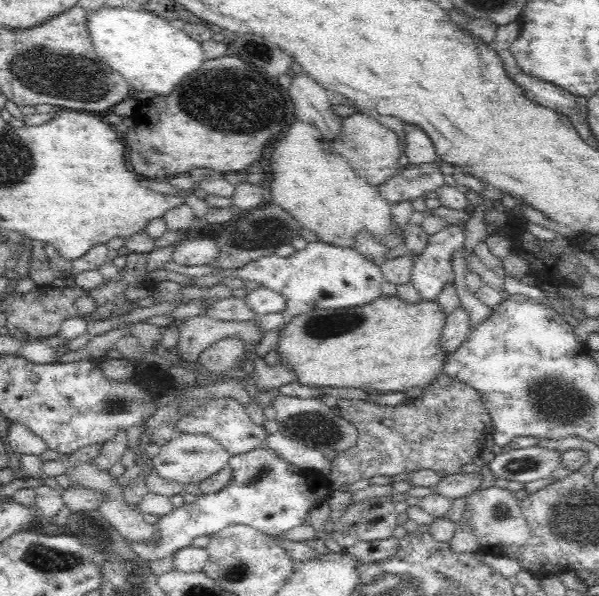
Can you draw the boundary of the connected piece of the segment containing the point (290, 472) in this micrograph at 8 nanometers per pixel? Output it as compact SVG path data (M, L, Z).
M264 446L254 448L243 454L230 455L228 465L231 467L231 480L228 480L223 488L209 494L202 493L197 497L197 501L175 507L157 522L159 537L161 537L157 544L149 544L149 546L146 546L146 544L131 544L131 549L141 559L151 562L159 558L165 558L172 552L175 553L192 545L192 541L199 536L213 536L217 532L223 531L223 528L232 525L246 525L258 529L259 532L265 535L279 537L286 531L305 524L309 510L325 501L331 492L330 482L326 475L315 470L297 468L282 456Z

